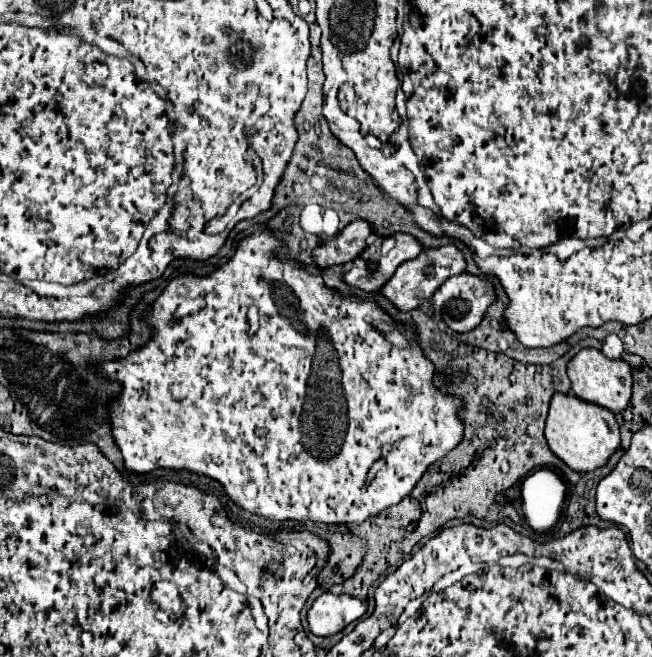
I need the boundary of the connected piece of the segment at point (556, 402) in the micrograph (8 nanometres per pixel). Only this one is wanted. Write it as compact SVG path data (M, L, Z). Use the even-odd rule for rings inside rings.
M554 394L544 430L548 448L574 472L592 472L602 468L620 448L620 428L614 414L602 406L578 400L576 396Z

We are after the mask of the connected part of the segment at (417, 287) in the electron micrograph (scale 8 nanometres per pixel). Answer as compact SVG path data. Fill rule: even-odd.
M452 244L440 246L440 248L432 248L432 250L422 250L418 258L408 260L408 262L404 262L404 264L398 266L396 274L380 288L380 294L382 294L384 298L388 298L400 312L414 310L414 308L418 308L424 300L428 300L444 280L448 280L448 278L454 276L454 274L462 274L464 268L466 268L464 256L462 256L462 252L460 252L456 246L452 246Z

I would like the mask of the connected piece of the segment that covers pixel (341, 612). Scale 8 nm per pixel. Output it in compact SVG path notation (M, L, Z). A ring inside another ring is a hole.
M322 594L308 612L308 624L316 636L332 636L366 614L364 602L348 594Z

